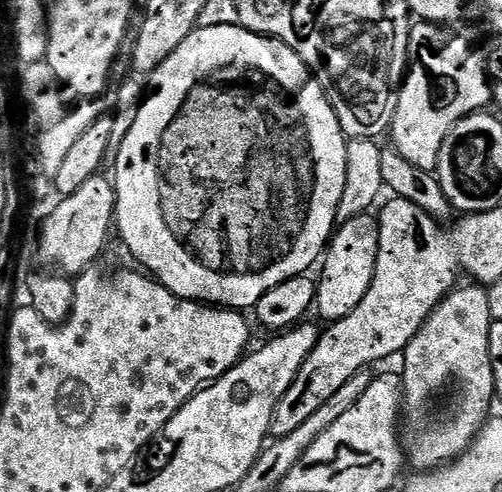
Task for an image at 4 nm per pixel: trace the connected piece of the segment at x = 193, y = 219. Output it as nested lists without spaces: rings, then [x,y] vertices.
[[[240,24],[196,29],[187,36],[187,40],[183,40],[183,44],[179,44],[175,52],[171,52],[169,59],[159,69],[153,71],[151,86],[151,93],[142,101],[135,124],[131,124],[115,163],[115,230],[121,233],[126,248],[146,266],[144,269],[177,298],[238,312],[248,311],[248,306],[249,309],[256,307],[257,301],[271,288],[283,284],[283,280],[302,277],[313,265],[314,269],[339,222],[337,209],[343,196],[343,184],[347,180],[347,139],[328,96],[316,77],[310,75],[301,57],[276,38],[252,34]]]

